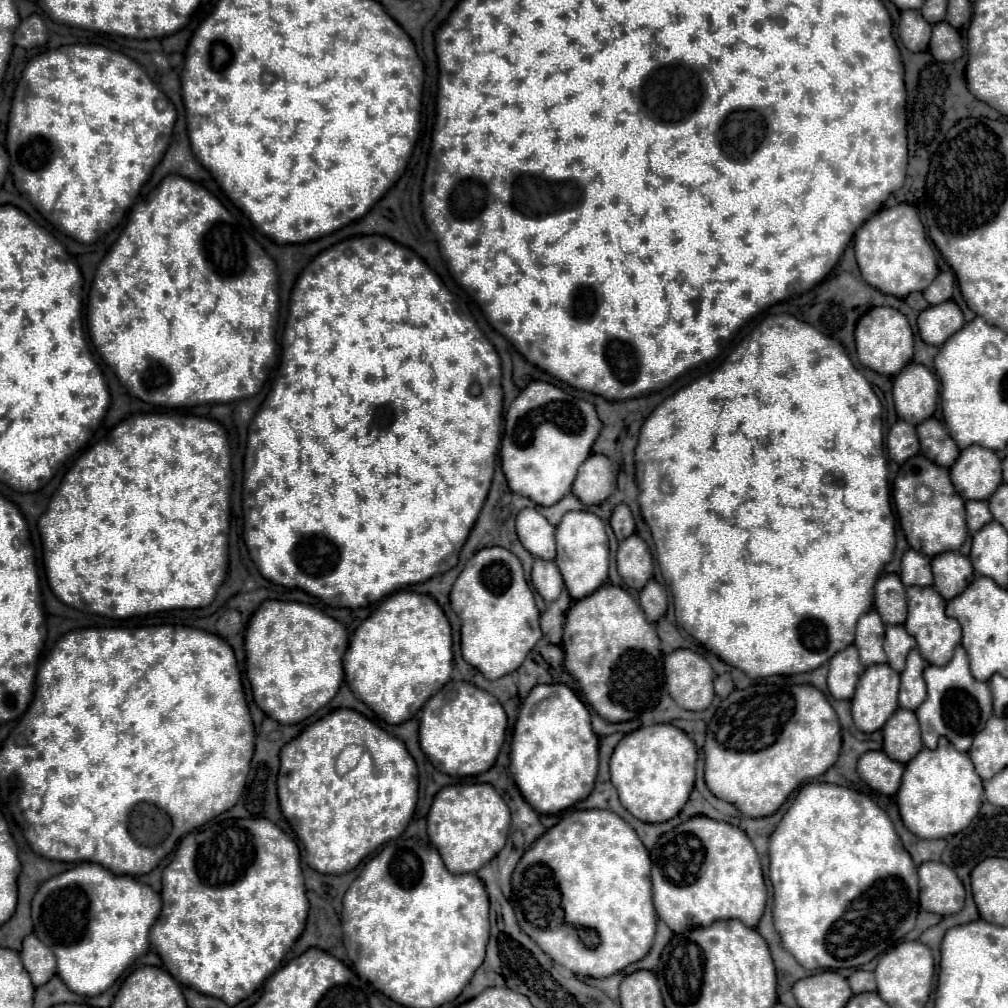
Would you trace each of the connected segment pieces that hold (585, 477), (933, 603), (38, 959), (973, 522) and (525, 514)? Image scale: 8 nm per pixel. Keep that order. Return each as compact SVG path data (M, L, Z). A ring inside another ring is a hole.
M592 454L578 470L572 484L572 494L586 506L602 504L614 490L614 484L616 476L610 460L604 454Z
M910 586L906 588L908 594L908 618L904 622L906 630L910 632L910 636L916 638L916 648L922 652L924 660L928 664L934 666L942 666L950 662L950 656L954 654L954 646L960 642L960 624L958 620L946 616L946 600L942 600L942 596L938 596L938 592L932 586Z
M34 934L24 938L20 958L34 986L46 984L46 980L50 980L50 976L56 974L56 960L52 950L46 944L42 944Z
M968 500L966 502L966 520L968 520L968 530L976 532L982 528L982 524L988 524L992 520L990 510L986 508L984 500Z
M524 508L516 516L516 532L522 540L522 546L536 558L554 560L556 558L556 540L554 526L534 508Z

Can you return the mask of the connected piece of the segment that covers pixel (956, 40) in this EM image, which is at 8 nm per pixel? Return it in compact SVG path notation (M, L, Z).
M946 22L934 24L932 38L930 38L930 52L940 62L954 62L954 60L958 60L964 54L960 34Z

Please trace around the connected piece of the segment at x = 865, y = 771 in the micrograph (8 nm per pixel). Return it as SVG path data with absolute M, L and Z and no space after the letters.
M882 750L866 752L858 760L860 778L876 792L892 796L898 790L900 778L904 772L904 764L890 760Z

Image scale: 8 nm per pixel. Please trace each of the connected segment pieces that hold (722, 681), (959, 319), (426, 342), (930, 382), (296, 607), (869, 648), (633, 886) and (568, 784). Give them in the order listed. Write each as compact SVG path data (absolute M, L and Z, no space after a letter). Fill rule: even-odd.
M722 674L722 676L718 676L718 678L714 680L714 690L716 690L716 694L718 694L720 698L726 698L726 696L732 692L732 688L734 688L734 684L732 684L732 680L730 680L730 674Z
M954 300L936 304L936 306L928 306L918 316L920 336L926 344L932 344L932 346L944 344L962 326L964 326L964 316Z
M370 234L370 236L354 236L348 240L342 240L334 246L320 252L300 274L292 296L290 296L290 312L286 322L284 332L284 342L282 342L282 362L278 368L278 376L274 380L272 392L270 396L264 400L262 408L258 410L258 414L254 416L254 420L250 422L250 432L248 432L248 448L244 454L244 484L242 484L242 510L244 510L244 542L250 550L250 558L256 562L260 574L280 586L288 586L288 588L302 588L304 592L320 598L322 602L326 602L328 606L336 606L336 608L362 608L368 604L374 604L378 600L382 600L384 596L392 594L394 590L408 586L408 584L420 584L426 582L428 578L436 576L436 574L444 574L450 568L456 566L458 562L458 552L462 548L462 544L466 542L470 528L474 526L478 512L486 500L494 474L494 462L496 462L496 452L500 447L502 428L502 388L501 388L501 362L498 358L498 352L494 350L494 346L486 340L486 336L480 332L480 328L476 326L476 322L472 318L468 318L466 314L462 314L458 310L458 306L454 308L454 296L450 294L450 290L442 284L440 276L430 270L428 264L410 248L380 236L380 234Z
M910 362L894 376L892 396L898 416L908 424L918 426L936 410L938 380L926 366Z
M264 600L250 618L244 638L246 676L252 684L254 702L280 724L296 724L312 716L334 698L344 680L342 656L346 652L346 646L348 646L348 634L344 626L334 618L330 618L328 614L324 614L322 610L302 602Z
M872 608L870 612L860 616L856 626L856 640L854 640L864 666L886 662L882 642L884 642L884 624L878 612L874 612Z
M606 809L565 811L560 822L546 830L520 858L512 874L510 902L520 928L554 962L578 976L604 978L642 960L656 932L648 850L628 822Z
M548 684L534 686L524 704L520 706L520 714L514 726L512 752L510 752L510 772L514 782L518 784L526 802L542 814L556 814L580 800L584 800L596 780L598 772L598 736L592 732L590 714L584 702L566 686L566 684Z

